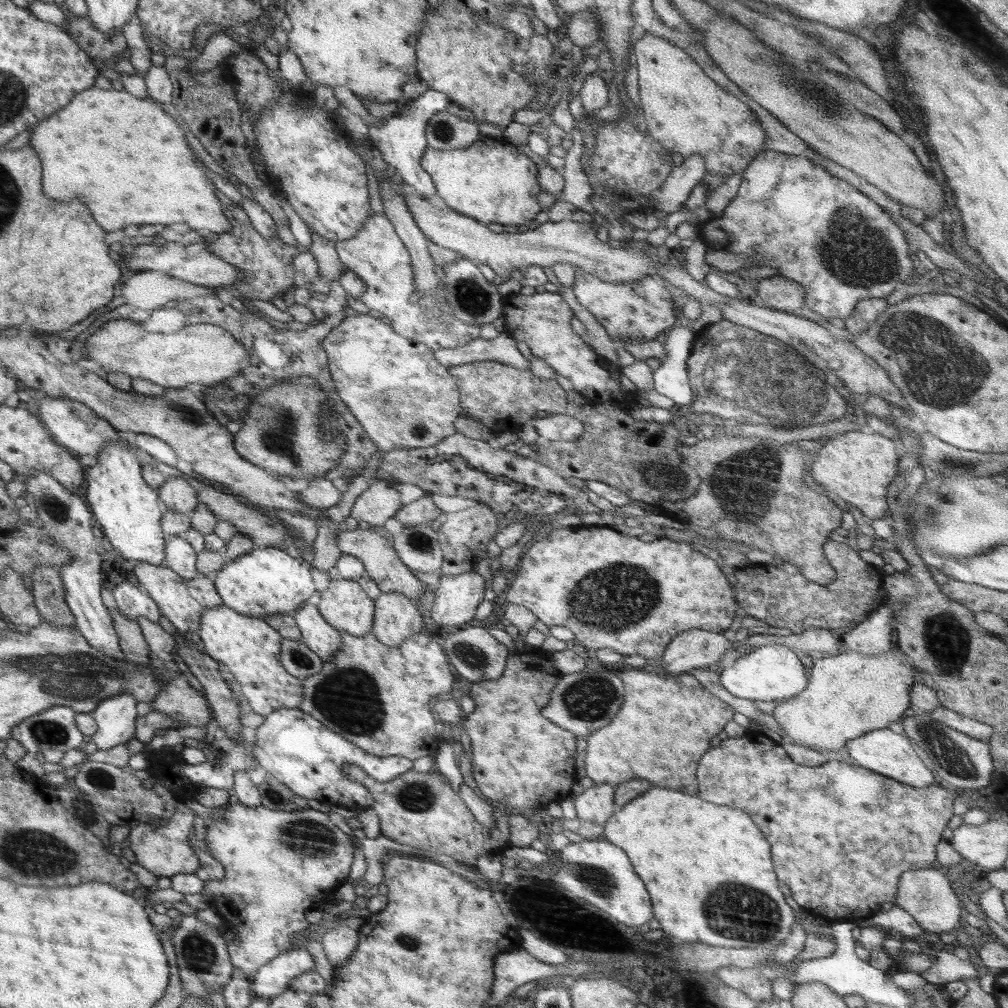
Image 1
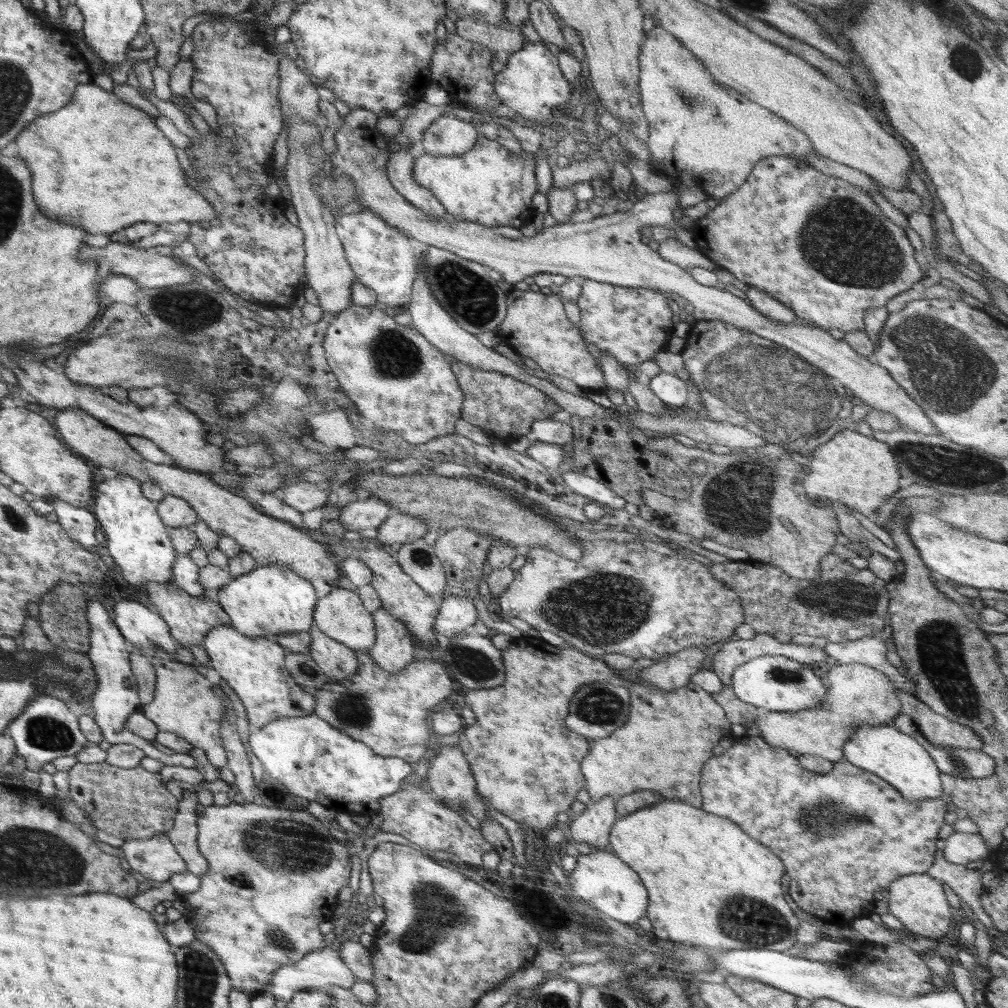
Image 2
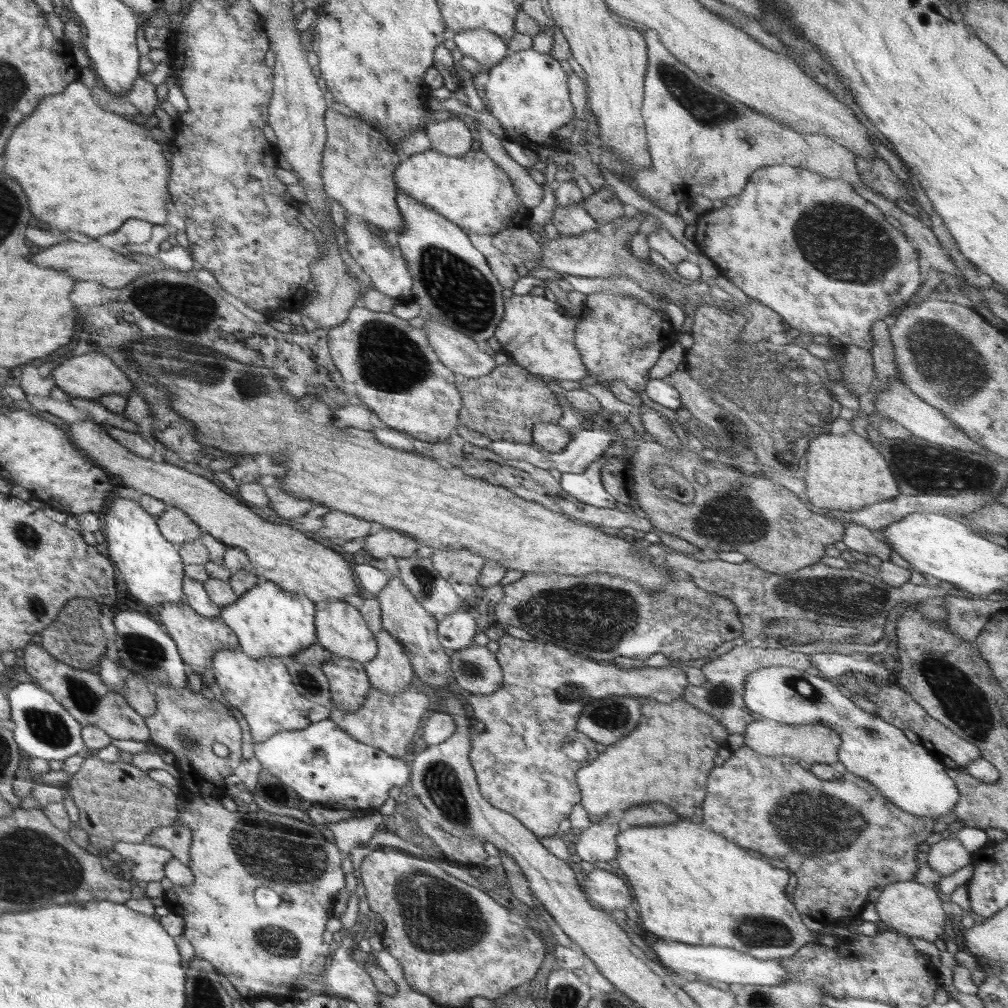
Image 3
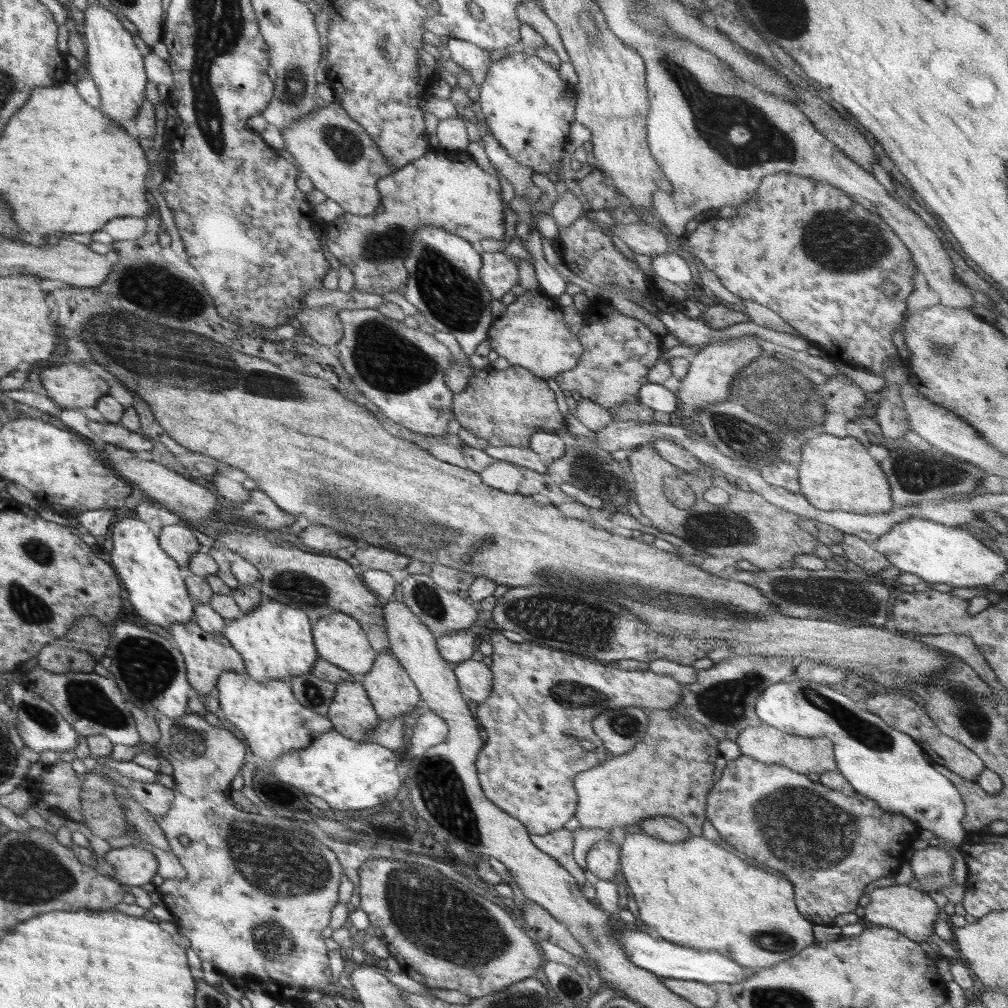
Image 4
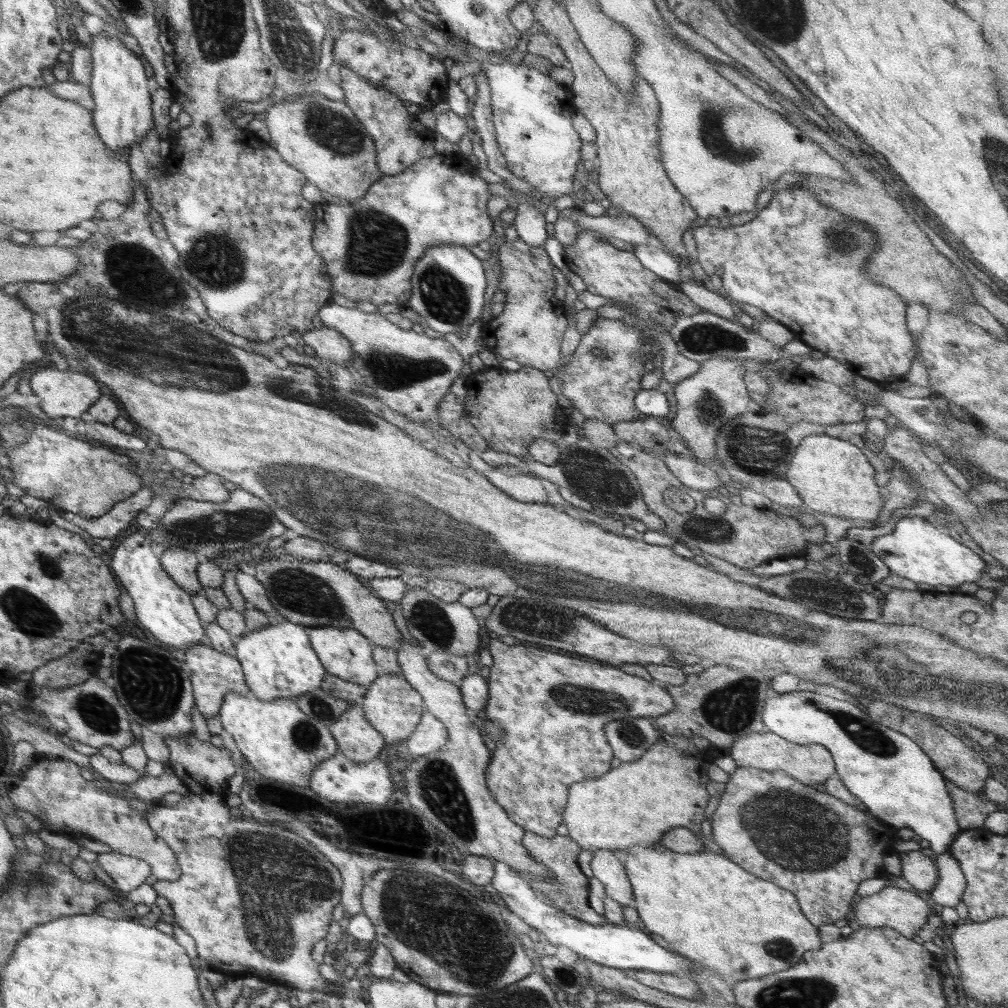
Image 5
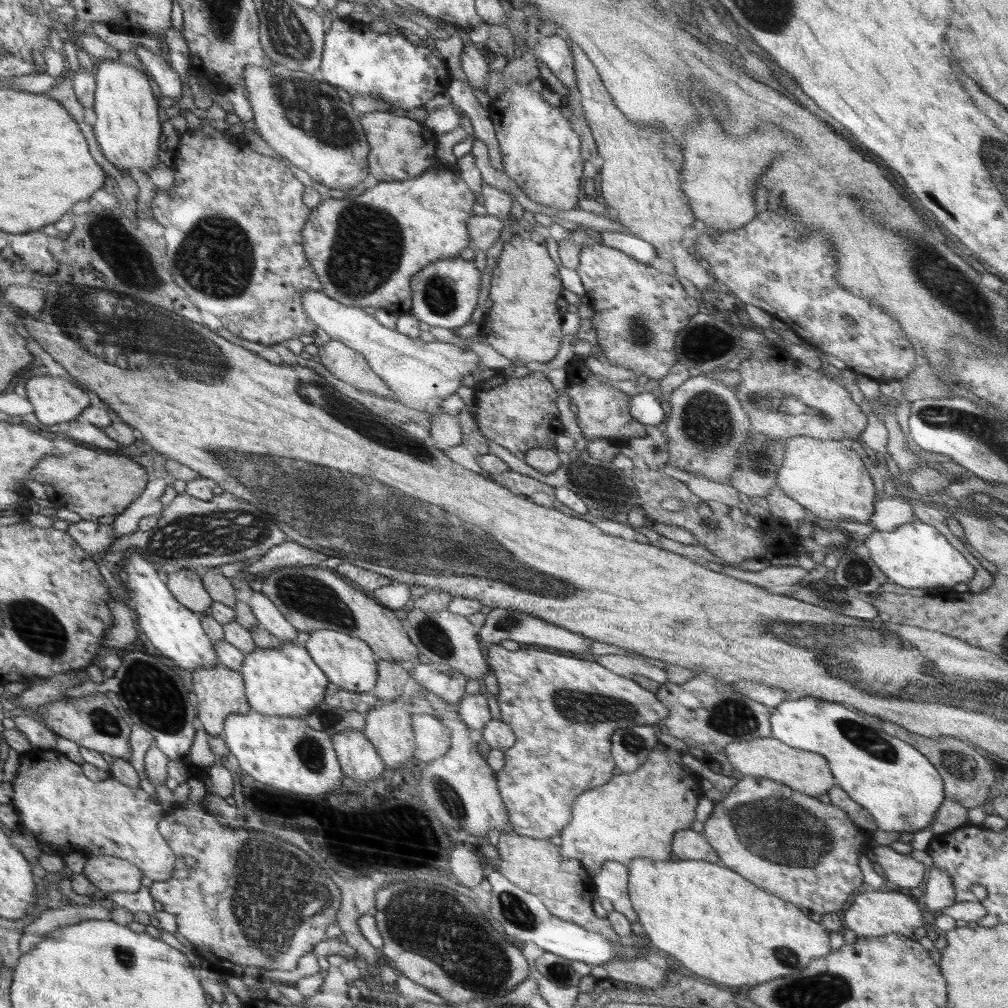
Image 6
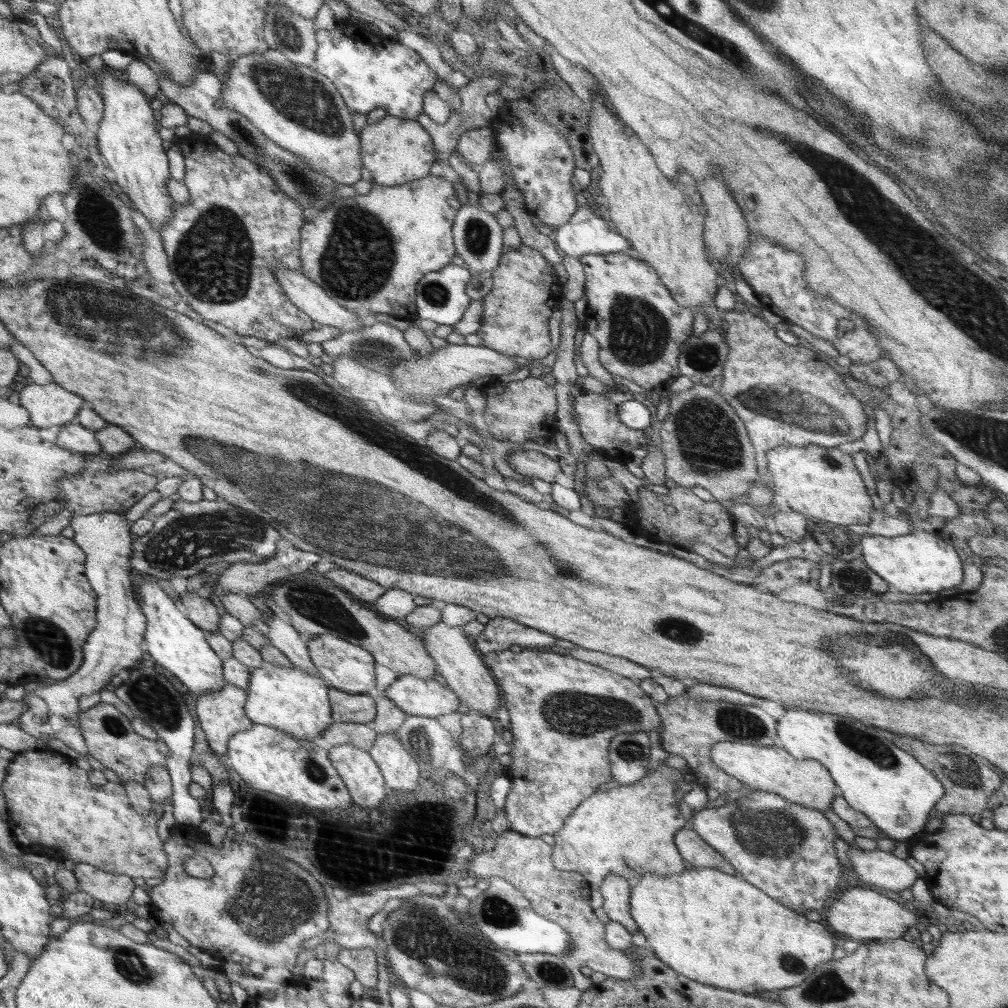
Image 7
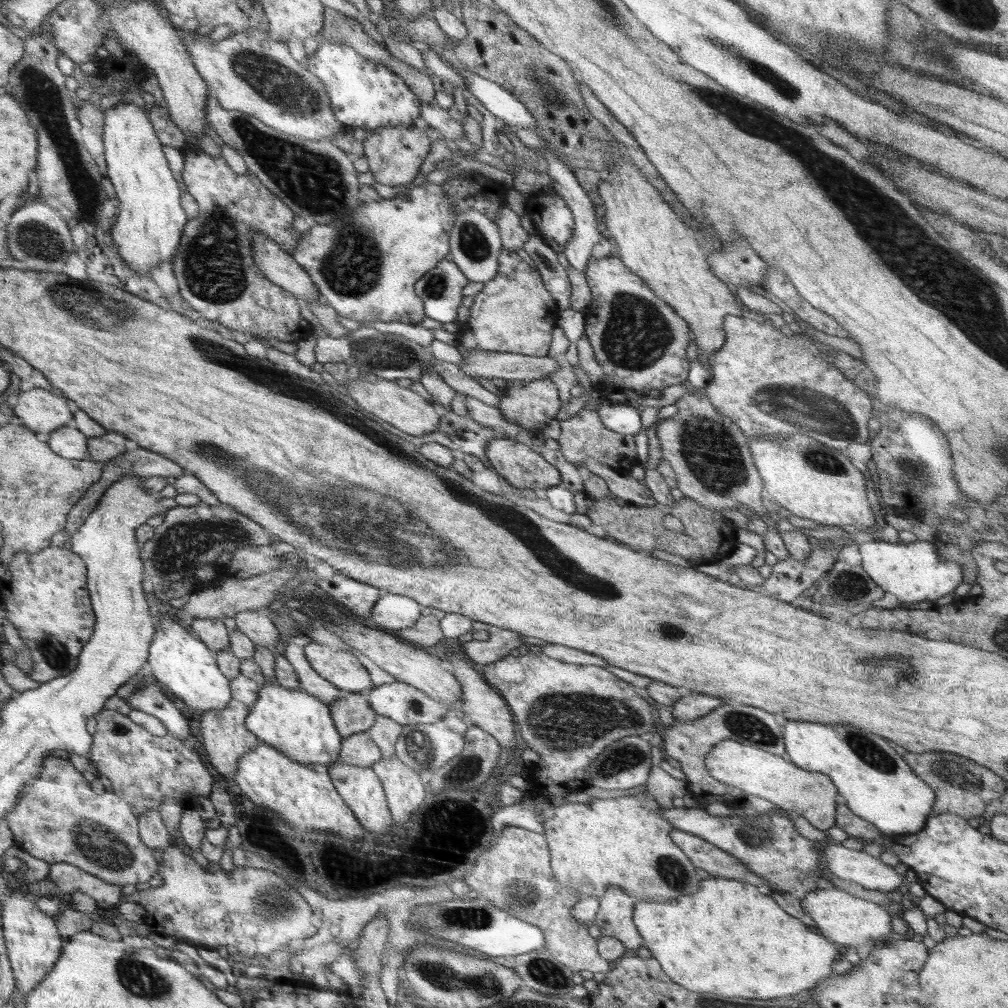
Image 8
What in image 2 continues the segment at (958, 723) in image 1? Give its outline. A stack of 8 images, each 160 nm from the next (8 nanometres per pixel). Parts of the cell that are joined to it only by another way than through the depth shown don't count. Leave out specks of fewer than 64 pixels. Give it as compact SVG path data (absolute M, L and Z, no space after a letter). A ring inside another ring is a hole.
M896 690L901 702L899 714L906 714L932 744L952 748L973 748L981 750L982 739L962 724L948 720L946 716L936 714L921 700L910 693Z

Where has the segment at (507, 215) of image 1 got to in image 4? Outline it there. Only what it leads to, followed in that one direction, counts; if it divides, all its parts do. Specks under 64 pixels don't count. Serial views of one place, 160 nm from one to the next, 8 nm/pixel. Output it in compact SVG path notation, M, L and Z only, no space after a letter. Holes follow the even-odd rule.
M424 154L420 158L396 169L392 174L381 178L377 182L380 202L383 212L375 217L358 216L352 213L344 213L335 220L322 222L323 234L326 236L326 248L332 256L336 256L340 264L350 268L354 275L352 290L371 292L378 295L386 292L396 292L399 288L407 286L407 273L405 268L406 255L409 249L406 241L410 235L421 226L435 226L443 228L450 234L461 236L472 243L475 239L484 240L493 238L500 240L505 237L504 232L504 203L500 194L500 183L497 176L486 173L474 161L454 162L448 158L448 154Z

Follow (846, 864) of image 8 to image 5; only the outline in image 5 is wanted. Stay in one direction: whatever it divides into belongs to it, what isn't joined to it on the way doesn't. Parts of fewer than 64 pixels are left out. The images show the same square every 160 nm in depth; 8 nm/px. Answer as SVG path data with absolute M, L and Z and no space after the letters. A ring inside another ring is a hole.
M918 852L898 854L902 865L902 878L912 885L917 892L926 894L934 890L938 882L938 869L935 865L936 857L928 857Z

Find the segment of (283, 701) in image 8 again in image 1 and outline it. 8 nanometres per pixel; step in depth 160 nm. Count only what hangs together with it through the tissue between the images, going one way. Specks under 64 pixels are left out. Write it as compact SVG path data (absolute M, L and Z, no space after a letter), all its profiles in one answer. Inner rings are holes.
M276 546L253 547L236 560L226 561L213 579L223 604L236 610L236 613L264 620L270 615L294 614L317 590L312 584L310 572L296 558Z

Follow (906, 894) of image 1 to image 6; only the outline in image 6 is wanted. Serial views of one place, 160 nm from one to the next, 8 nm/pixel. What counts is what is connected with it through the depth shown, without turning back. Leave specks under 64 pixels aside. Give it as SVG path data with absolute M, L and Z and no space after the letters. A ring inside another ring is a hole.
M872 889L864 891L855 897L854 903L845 909L843 914L846 928L854 930L857 935L884 936L896 933L909 937L915 928L924 926L924 918L917 900L898 891L878 892Z

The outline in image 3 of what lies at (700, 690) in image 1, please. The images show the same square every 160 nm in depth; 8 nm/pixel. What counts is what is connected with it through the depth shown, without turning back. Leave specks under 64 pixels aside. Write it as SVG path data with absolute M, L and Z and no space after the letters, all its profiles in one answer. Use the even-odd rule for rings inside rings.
M642 698L640 702L642 718L638 728L624 736L624 740L606 747L603 753L575 774L581 790L579 803L588 814L600 816L610 812L620 814L647 802L661 802L684 821L703 823L707 778L715 767L714 757L718 750L727 746L729 732L719 720L683 698L669 703Z

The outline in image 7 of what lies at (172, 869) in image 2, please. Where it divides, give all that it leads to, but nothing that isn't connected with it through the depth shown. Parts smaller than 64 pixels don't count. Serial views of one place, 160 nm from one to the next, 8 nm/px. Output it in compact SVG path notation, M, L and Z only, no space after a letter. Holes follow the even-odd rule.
M76 863L71 870L82 891L103 903L119 904L132 899L134 880L125 874L115 874L95 865Z

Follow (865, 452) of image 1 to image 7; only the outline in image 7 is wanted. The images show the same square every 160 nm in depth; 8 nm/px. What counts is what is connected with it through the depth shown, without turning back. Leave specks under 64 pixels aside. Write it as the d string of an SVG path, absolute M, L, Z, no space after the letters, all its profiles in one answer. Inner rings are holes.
M818 445L806 446L778 446L766 453L766 467L771 482L774 484L774 492L780 494L789 508L808 514L813 520L826 526L836 527L839 524L844 526L851 524L868 524L870 514L874 511L872 500L862 481L860 472L854 466L852 452L847 453L843 447L834 448Z

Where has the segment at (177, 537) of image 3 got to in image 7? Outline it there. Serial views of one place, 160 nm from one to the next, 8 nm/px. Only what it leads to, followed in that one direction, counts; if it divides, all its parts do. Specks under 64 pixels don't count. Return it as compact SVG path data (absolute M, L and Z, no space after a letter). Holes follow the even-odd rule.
M187 591L182 596L178 595L177 598L188 612L188 617L205 632L219 630L220 611L212 601Z

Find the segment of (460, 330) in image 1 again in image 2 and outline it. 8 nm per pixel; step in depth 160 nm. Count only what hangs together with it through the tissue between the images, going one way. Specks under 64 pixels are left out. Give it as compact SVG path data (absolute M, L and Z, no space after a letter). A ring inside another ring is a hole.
M369 209L350 215L340 214L335 219L335 228L339 231L339 239L343 240L347 261L350 263L357 281L374 290L379 302L393 307L407 306L411 301L412 287L417 277L416 258L409 238L396 227L384 222L382 218Z

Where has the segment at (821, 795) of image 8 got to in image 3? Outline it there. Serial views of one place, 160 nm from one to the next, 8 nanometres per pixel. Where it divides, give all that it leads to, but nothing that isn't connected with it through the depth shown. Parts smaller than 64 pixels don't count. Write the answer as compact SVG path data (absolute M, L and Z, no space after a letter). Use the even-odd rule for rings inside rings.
M763 717L744 729L744 745L764 756L784 755L806 764L839 766L837 752L841 745L840 735L823 724L784 724Z

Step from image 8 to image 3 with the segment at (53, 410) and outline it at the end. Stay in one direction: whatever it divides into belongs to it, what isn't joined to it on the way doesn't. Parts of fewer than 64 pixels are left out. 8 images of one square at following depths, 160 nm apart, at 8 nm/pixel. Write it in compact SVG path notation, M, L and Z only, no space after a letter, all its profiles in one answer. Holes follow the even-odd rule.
M84 354L84 356L74 356L70 360L65 360L52 372L55 386L62 388L64 393L72 394L72 397L97 400L109 393L120 393L125 395L133 390L132 380L116 366L115 362L110 362L110 358L102 354Z

